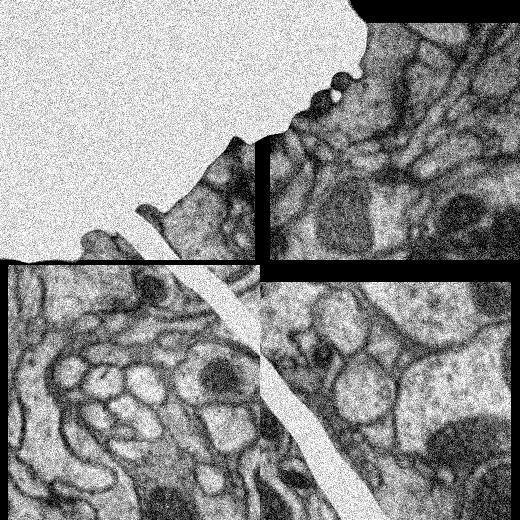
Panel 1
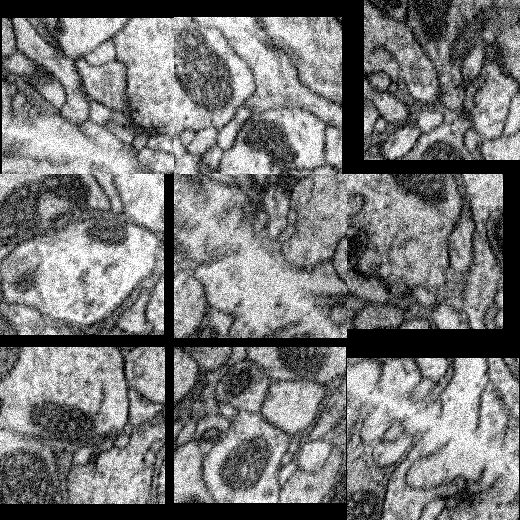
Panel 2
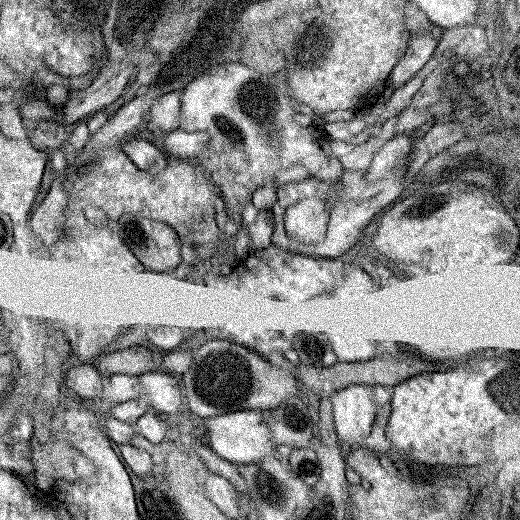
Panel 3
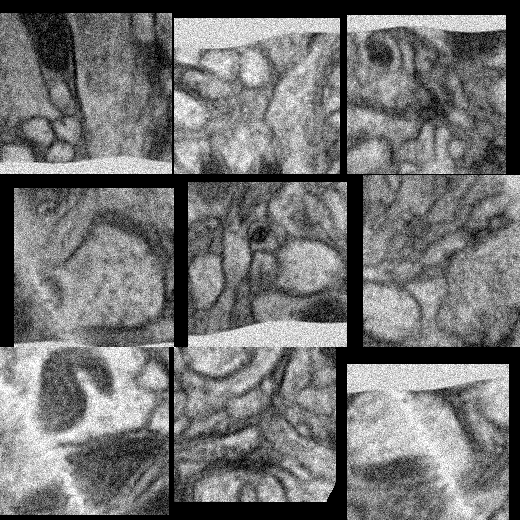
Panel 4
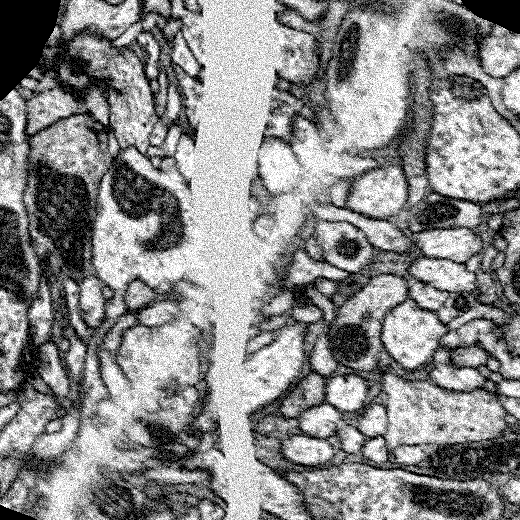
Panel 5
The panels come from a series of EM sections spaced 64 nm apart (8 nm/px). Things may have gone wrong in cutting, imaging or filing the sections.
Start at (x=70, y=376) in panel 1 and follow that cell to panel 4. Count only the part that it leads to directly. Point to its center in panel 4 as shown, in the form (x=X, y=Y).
(x=254, y=71)

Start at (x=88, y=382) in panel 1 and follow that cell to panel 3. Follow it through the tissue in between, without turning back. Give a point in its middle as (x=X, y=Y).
(x=122, y=388)

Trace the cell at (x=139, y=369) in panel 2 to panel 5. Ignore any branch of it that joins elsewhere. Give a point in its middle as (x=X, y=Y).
(x=458, y=244)

